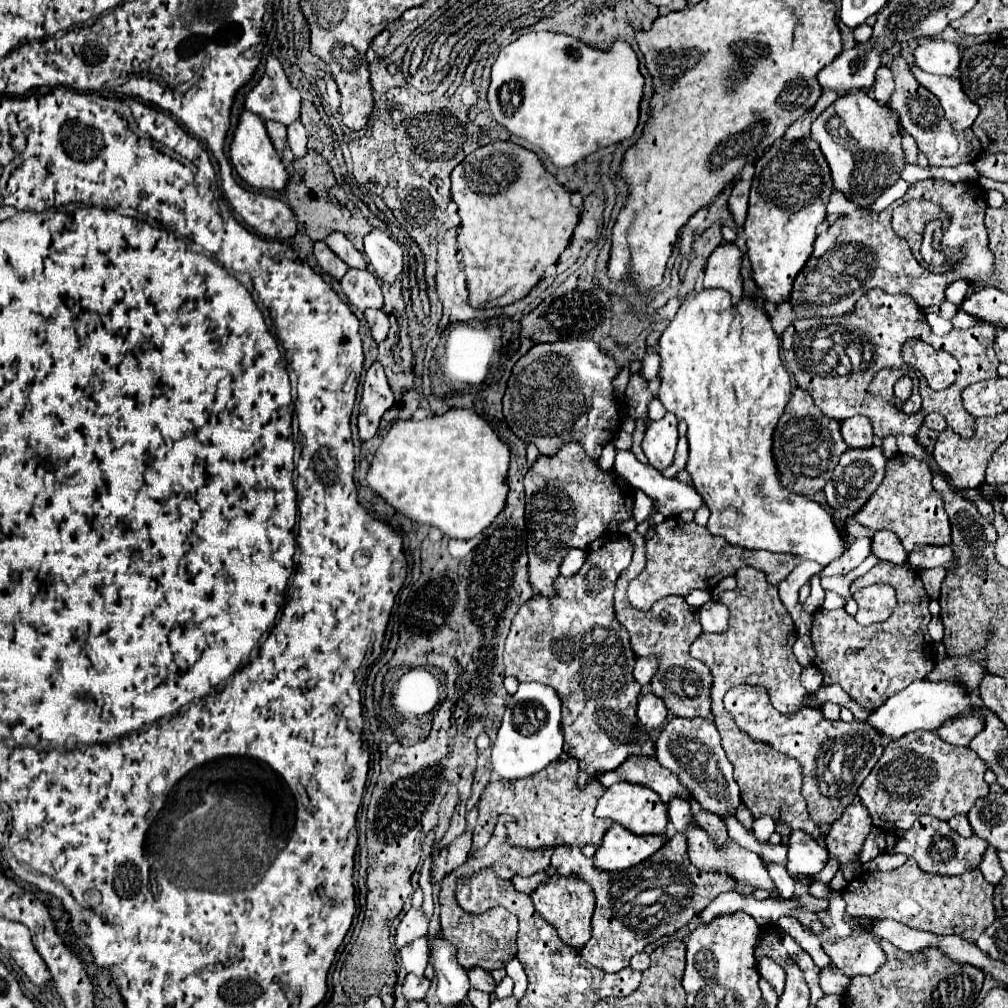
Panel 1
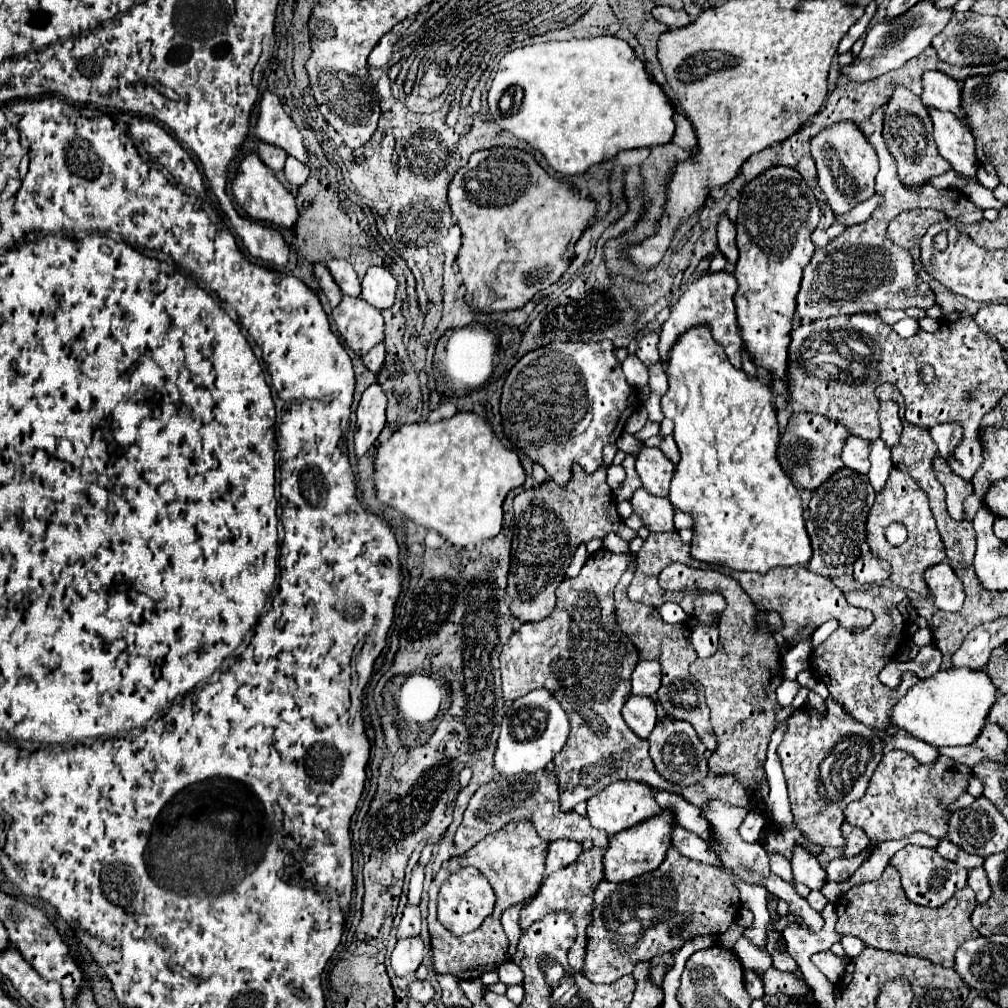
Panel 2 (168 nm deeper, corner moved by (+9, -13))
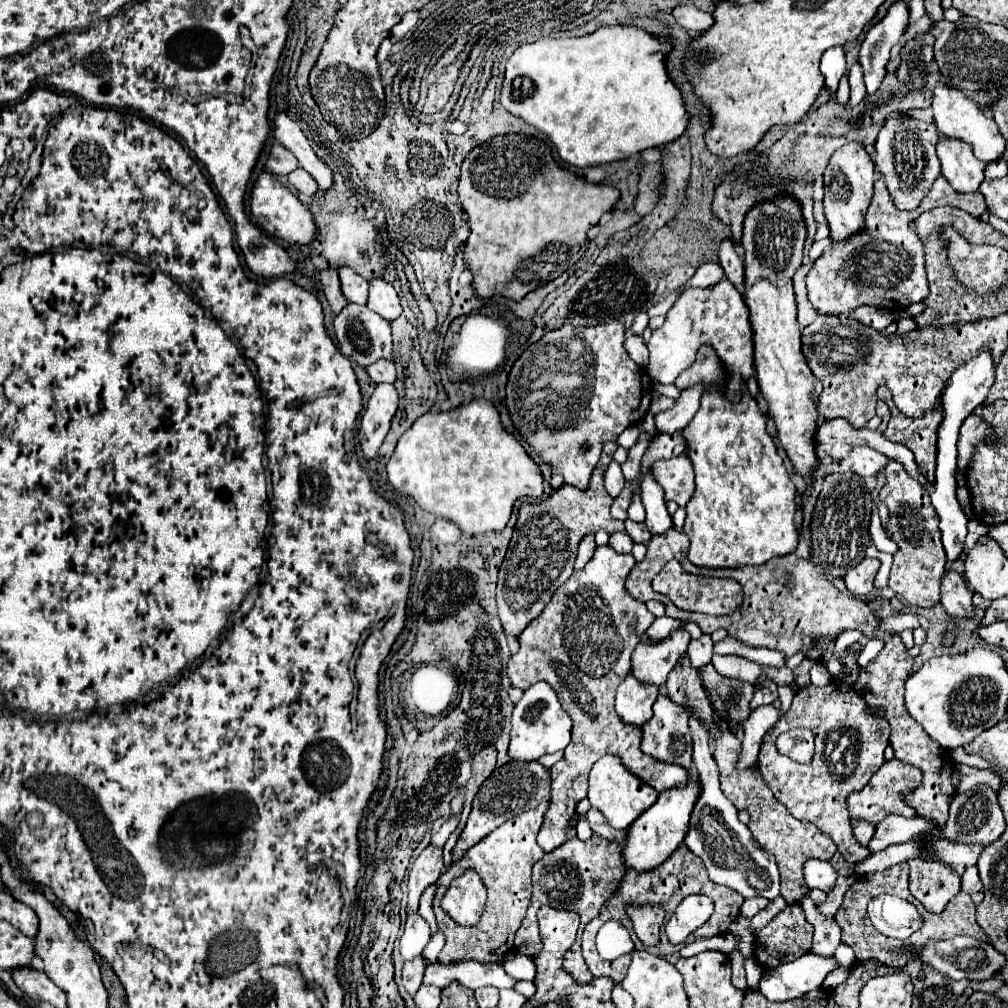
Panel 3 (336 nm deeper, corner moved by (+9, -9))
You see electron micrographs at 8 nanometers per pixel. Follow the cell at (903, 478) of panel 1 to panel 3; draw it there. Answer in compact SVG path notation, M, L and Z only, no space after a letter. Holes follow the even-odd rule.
M889 459L885 467L885 477L887 481L879 493L879 499L889 507L889 531L893 535L893 541L899 543L899 551L893 555L889 587L911 605L933 607L935 603L939 603L939 579L945 571L947 561L941 543L939 517L931 507L931 499L925 487L911 479L911 475L907 475L907 471L903 471L903 467L899 467L899 463L895 463L893 459Z

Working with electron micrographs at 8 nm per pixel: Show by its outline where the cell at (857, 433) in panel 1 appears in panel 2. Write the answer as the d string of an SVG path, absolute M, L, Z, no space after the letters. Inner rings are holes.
M851 435L843 447L841 459L843 459L845 467L849 467L861 475L867 475L869 467L871 467L871 463L869 463L869 441Z

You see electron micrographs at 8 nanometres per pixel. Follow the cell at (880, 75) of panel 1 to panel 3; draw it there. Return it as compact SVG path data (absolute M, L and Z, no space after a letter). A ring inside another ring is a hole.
M881 175L875 181L875 195L867 209L863 231L859 235L851 235L851 239L833 243L807 273L809 303L821 315L845 315L861 305L873 305L887 311L903 311L911 303L925 301L929 295L929 285L925 275L923 247L919 237L909 229L909 223L923 211L941 205L959 207L975 217L981 217L987 211L987 203L979 191L963 195L955 191L943 177L933 183L933 191L929 191L929 197L925 197L915 211L899 211L891 203L891 195Z

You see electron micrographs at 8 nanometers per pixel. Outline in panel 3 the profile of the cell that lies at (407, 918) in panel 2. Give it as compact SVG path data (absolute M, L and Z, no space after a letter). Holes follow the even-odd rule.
M425 847L419 857L415 859L411 871L409 871L409 903L407 903L407 911L415 913L419 909L419 899L425 891L425 887L429 887L443 869L443 855L441 849L433 849L433 847Z

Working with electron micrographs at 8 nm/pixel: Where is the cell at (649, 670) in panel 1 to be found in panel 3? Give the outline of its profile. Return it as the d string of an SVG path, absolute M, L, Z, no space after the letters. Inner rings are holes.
M673 633L659 645L645 645L639 643L633 651L633 667L631 673L641 683L651 683L661 687L667 681L669 671L679 661L679 655L685 653L691 637L683 633Z

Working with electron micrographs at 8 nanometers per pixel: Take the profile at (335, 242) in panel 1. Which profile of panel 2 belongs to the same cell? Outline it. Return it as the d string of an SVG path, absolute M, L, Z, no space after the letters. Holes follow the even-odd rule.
M329 261L327 263L331 275L335 277L335 283L341 287L343 295L351 295L351 297L359 297L361 295L361 281L357 277L357 273L353 271L353 267L347 261Z

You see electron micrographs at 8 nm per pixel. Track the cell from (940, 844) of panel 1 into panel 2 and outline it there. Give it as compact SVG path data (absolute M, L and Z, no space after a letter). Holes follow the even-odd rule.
M907 845L899 853L895 853L889 861L897 871L901 873L901 885L909 901L925 907L941 907L945 905L955 891L963 889L967 885L967 869L943 859L937 855L935 849L925 849L925 847L915 847Z

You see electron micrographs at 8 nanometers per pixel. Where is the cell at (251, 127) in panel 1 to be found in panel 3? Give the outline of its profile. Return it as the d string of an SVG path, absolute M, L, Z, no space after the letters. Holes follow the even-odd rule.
M261 171L261 175L257 177L251 189L249 205L251 205L253 217L257 219L261 229L267 231L269 235L285 239L291 245L307 245L315 239L315 223L313 223L309 209L283 183L279 183L275 175Z

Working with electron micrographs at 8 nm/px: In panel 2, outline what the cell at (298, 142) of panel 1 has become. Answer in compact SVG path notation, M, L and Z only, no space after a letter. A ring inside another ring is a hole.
M287 157L287 163L285 163L285 177L291 185L295 187L301 187L307 177L309 177L309 167L303 167L303 163L299 163L297 159L291 159Z

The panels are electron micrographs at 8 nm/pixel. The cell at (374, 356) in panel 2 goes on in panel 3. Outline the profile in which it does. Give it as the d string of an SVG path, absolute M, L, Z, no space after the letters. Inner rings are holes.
M377 359L367 367L367 373L375 383L393 383L395 381L395 365L387 359Z

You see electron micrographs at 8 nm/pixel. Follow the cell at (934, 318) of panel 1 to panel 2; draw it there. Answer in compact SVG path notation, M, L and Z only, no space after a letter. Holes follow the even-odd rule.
M905 317L905 319L897 321L897 323L893 325L893 329L895 329L901 337L911 337L911 335L915 335L915 333L919 331L919 325L917 325L917 321L915 321L915 319Z

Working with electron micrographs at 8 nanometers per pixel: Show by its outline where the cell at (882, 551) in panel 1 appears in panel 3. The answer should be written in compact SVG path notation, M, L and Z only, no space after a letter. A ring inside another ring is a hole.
M865 557L863 563L859 563L857 567L853 567L845 575L847 589L851 593L855 593L855 595L867 595L873 589L873 581L875 581L875 575L877 575L879 567L881 567L881 561L879 559Z

